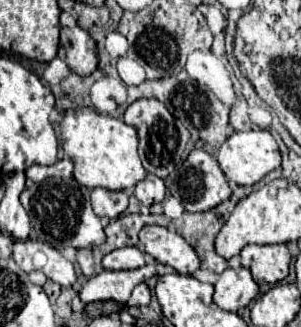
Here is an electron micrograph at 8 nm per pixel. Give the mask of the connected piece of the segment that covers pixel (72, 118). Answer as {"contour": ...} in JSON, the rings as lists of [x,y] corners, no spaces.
{"contour":[[[68,110],[60,124],[60,132],[62,148],[74,162],[74,180],[78,184],[90,190],[130,190],[146,178],[146,170],[138,158],[138,134],[122,120],[94,110]]]}

